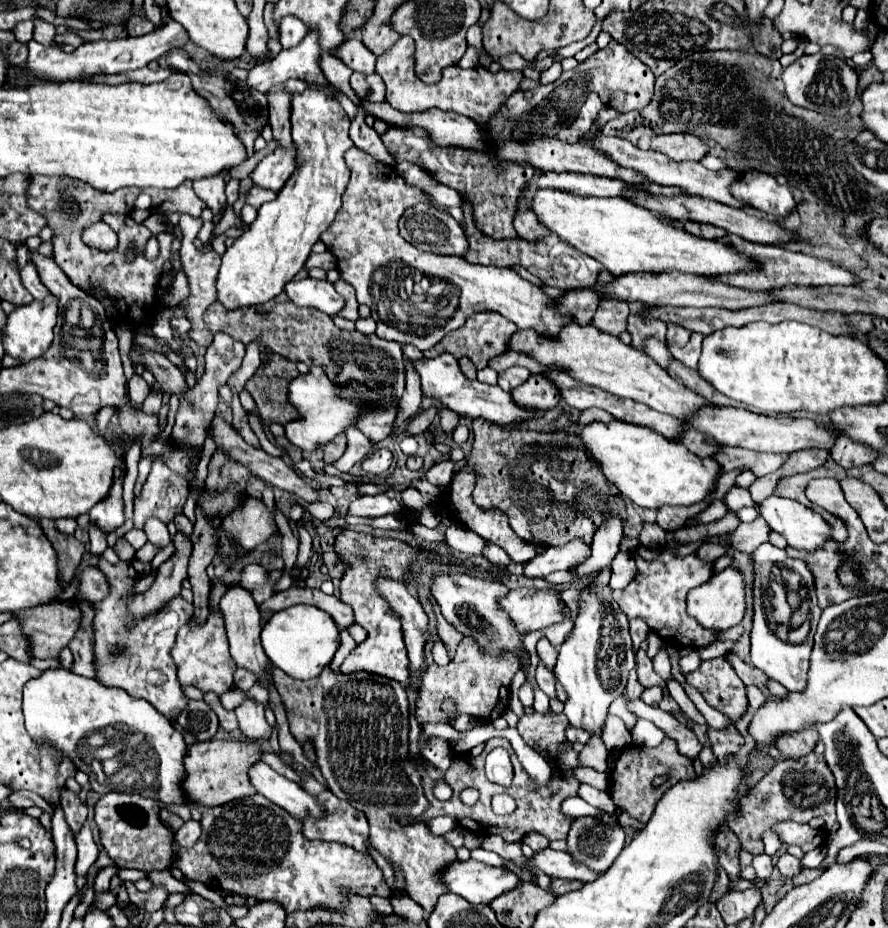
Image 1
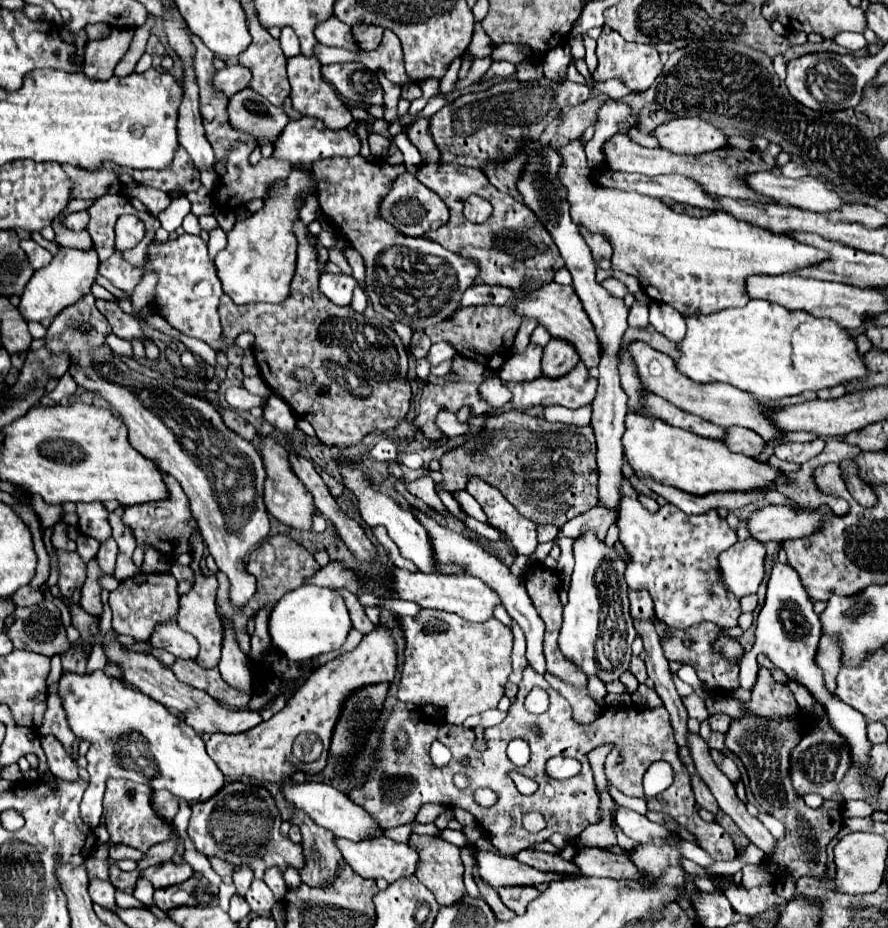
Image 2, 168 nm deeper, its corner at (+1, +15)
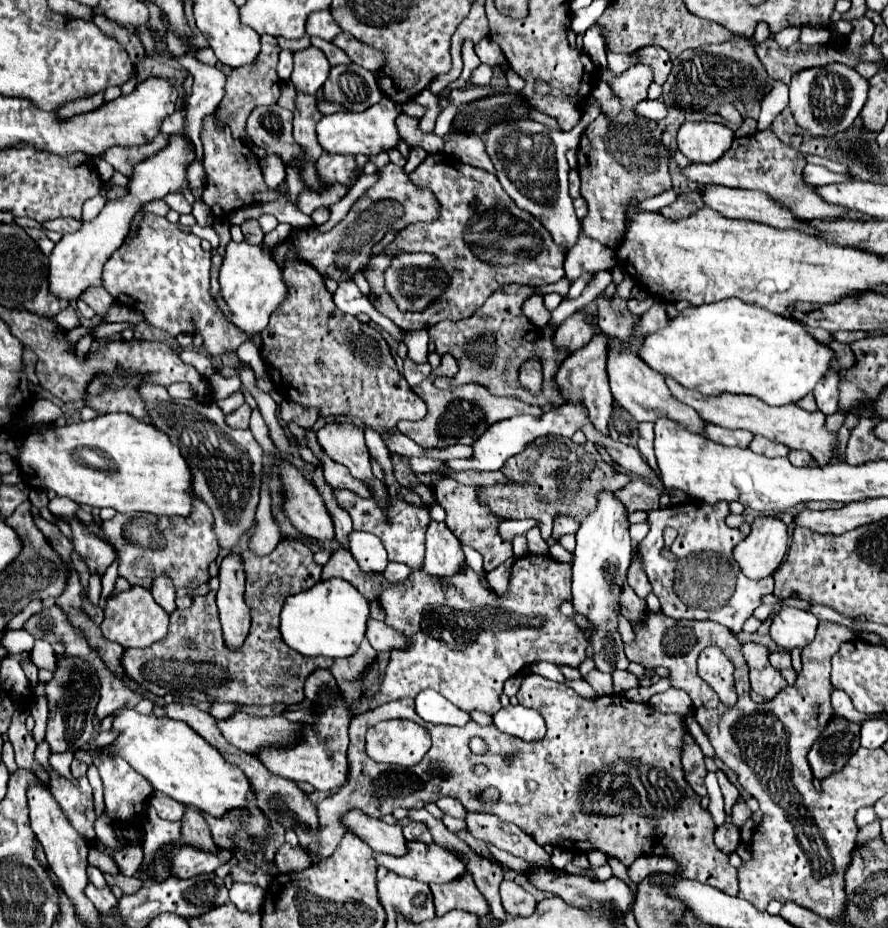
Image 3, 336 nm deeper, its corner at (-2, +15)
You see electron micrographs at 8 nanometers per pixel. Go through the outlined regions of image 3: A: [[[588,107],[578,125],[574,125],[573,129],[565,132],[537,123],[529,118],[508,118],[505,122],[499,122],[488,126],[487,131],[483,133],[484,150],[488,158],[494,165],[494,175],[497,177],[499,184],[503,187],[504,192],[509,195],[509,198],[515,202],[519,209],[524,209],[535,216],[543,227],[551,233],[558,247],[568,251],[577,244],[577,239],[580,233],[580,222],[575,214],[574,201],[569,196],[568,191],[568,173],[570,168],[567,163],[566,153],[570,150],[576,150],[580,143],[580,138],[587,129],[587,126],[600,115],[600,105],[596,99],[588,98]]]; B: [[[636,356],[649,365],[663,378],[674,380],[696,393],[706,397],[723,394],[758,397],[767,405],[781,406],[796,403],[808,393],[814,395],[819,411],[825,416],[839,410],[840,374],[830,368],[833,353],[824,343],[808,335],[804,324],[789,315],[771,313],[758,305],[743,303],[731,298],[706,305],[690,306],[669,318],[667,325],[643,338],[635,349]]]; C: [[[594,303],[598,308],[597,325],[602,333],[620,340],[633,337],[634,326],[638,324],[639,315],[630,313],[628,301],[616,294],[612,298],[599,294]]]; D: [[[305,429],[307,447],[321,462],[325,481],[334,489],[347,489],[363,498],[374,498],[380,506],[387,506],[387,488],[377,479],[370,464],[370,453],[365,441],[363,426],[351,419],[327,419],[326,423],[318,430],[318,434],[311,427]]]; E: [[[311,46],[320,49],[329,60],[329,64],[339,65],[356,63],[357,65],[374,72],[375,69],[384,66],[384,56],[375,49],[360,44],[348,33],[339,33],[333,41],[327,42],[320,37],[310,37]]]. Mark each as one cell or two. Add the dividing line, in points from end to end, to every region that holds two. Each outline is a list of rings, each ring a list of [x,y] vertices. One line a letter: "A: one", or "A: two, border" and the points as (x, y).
A: one
B: two, border (830, 368), (823, 374), (822, 378), (812, 389), (812, 392)
C: one
D: two, border (318, 434), (317, 441), (321, 449), (333, 461), (362, 480), (374, 497)
E: two, border (329, 43), (334, 44), (352, 61)

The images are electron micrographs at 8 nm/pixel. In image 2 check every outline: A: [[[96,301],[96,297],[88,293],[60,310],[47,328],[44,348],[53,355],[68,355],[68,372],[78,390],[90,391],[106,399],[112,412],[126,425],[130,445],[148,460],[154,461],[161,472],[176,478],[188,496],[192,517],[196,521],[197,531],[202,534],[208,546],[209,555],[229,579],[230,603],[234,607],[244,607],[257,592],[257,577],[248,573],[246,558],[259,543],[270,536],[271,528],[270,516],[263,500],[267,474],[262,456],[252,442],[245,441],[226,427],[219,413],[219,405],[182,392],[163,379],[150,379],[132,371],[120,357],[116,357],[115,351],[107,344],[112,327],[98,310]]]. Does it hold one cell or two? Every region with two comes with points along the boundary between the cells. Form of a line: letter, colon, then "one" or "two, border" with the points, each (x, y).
A: one

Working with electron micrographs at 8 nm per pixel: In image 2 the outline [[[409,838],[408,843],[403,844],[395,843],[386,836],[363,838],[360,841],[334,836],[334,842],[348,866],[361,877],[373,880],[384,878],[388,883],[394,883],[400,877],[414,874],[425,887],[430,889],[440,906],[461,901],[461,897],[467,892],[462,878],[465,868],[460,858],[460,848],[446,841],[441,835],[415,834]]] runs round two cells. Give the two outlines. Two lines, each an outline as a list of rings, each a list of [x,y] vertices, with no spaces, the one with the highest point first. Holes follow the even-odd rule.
[[[411,835],[408,840],[408,845],[419,853],[419,862],[417,863],[415,877],[422,882],[425,887],[430,889],[434,894],[436,902],[440,906],[449,905],[461,901],[461,897],[467,893],[464,888],[464,865],[461,860],[460,848],[457,845],[445,840],[439,836],[429,835]]]
[[[334,836],[334,842],[340,853],[343,854],[348,866],[366,879],[377,880],[384,878],[388,883],[394,883],[400,877],[415,873],[419,862],[419,853],[408,844],[395,843],[386,836],[363,838],[360,841],[351,841],[346,838]]]

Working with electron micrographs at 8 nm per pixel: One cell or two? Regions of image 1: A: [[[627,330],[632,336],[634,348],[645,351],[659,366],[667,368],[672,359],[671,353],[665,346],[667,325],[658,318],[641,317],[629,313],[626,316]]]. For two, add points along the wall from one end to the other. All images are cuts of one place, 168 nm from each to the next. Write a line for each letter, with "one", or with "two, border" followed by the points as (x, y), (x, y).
A: two, border (663, 343), (657, 337), (647, 335), (643, 339), (642, 349)

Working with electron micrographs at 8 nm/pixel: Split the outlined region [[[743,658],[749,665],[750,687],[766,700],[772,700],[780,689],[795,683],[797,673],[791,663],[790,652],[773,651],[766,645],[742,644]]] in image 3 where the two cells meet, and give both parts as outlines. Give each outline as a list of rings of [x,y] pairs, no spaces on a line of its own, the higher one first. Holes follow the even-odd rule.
[[[747,642],[742,644],[743,658],[749,665],[750,687],[766,700],[772,700],[780,689],[788,687],[787,680],[769,661],[770,649],[766,645]]]
[[[786,650],[770,652],[769,661],[775,669],[781,672],[782,677],[787,680],[788,686],[795,683],[798,674],[795,673],[796,671],[791,663],[790,652]]]

